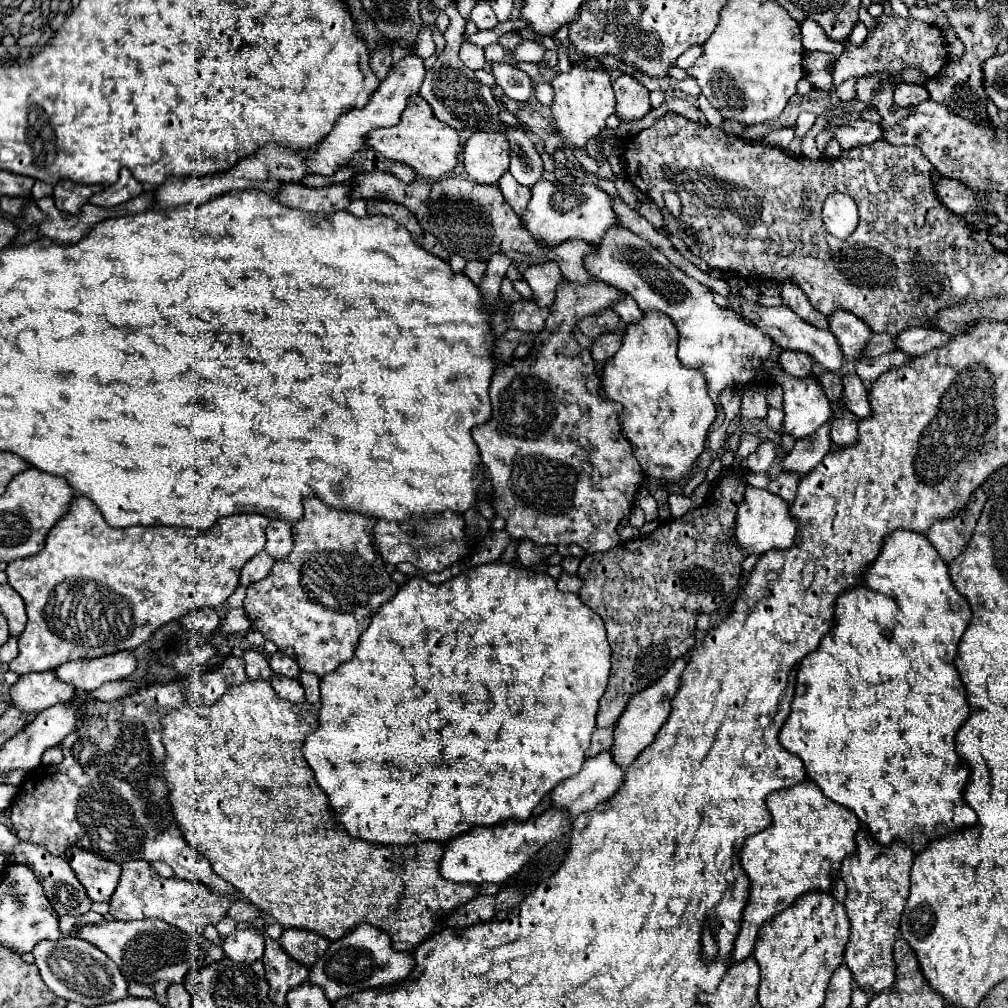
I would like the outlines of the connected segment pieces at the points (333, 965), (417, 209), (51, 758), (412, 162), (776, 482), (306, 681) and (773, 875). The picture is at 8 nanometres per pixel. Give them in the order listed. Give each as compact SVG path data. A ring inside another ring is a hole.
M358 925L352 929L352 933L346 933L346 937L330 943L328 951L310 967L308 981L322 987L328 1001L336 1001L364 989L376 989L400 981L410 975L414 965L416 961L412 961L412 953L400 953L392 949L392 939L388 933L372 925Z
M374 171L374 173L360 173L354 179L354 191L350 195L352 199L384 199L392 203L404 205L408 211L416 215L420 221L420 227L424 233L432 233L440 239L442 247L454 255L462 255L466 261L478 259L488 261L494 253L504 253L514 263L524 265L536 265L544 261L556 261L560 265L560 271L568 281L574 283L590 283L592 277L584 269L584 255L592 253L594 247L584 241L566 241L558 245L556 249L546 249L536 245L534 237L520 225L520 217L512 211L512 207L504 201L500 189L494 185L478 185L468 179L442 179L436 183L424 183L414 181L410 187L390 173Z
M58 745L56 747L48 747L44 751L44 757L42 757L42 763L44 765L58 765L60 761L62 761L62 751L60 751Z
M414 95L408 99L408 105L402 111L398 125L388 127L388 129L370 131L366 135L366 145L382 153L386 159L412 167L416 177L424 177L424 179L438 179L450 173L456 167L456 155L460 149L458 131L450 129L448 125L442 125L434 117L430 105L420 95Z
M780 473L776 479L770 481L768 491L774 493L774 495L778 495L778 497L782 497L782 499L788 501L788 503L792 503L794 497L796 497L798 481L800 481L800 477L792 475L792 473Z
M300 673L300 683L306 691L306 701L312 703L314 707L320 707L320 677L314 673Z
M806 779L796 787L774 791L766 797L772 825L744 841L740 865L750 879L750 899L744 907L742 925L734 941L732 959L742 961L754 951L758 929L794 903L796 897L808 891L830 891L834 877L840 873L844 857L856 849L854 835L860 821L850 809L832 803L824 793Z

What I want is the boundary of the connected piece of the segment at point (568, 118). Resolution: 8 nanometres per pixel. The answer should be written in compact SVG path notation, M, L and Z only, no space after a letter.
M570 67L568 73L558 73L552 81L556 99L552 103L552 117L558 129L558 135L566 143L588 143L598 137L598 133L606 127L606 119L616 111L616 99L610 83L610 75L606 69L584 69Z

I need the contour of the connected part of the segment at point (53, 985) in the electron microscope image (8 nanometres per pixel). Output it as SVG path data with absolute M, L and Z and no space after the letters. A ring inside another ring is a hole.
M62 937L58 941L40 941L34 951L36 967L40 969L40 975L46 983L46 987L60 999L66 1001L78 1001L84 1007L102 1005L110 1001L124 999L128 995L126 981L116 967L116 963L106 957L100 949L96 949L90 943L84 943L78 937Z

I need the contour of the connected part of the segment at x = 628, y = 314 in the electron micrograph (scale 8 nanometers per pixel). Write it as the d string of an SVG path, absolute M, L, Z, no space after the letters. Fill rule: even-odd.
M628 295L618 297L618 299L616 299L616 305L612 305L612 309L620 315L620 319L622 319L624 323L640 321L642 315L644 315L644 313L640 311L640 307L636 305L636 301L634 301L632 297L628 297Z

